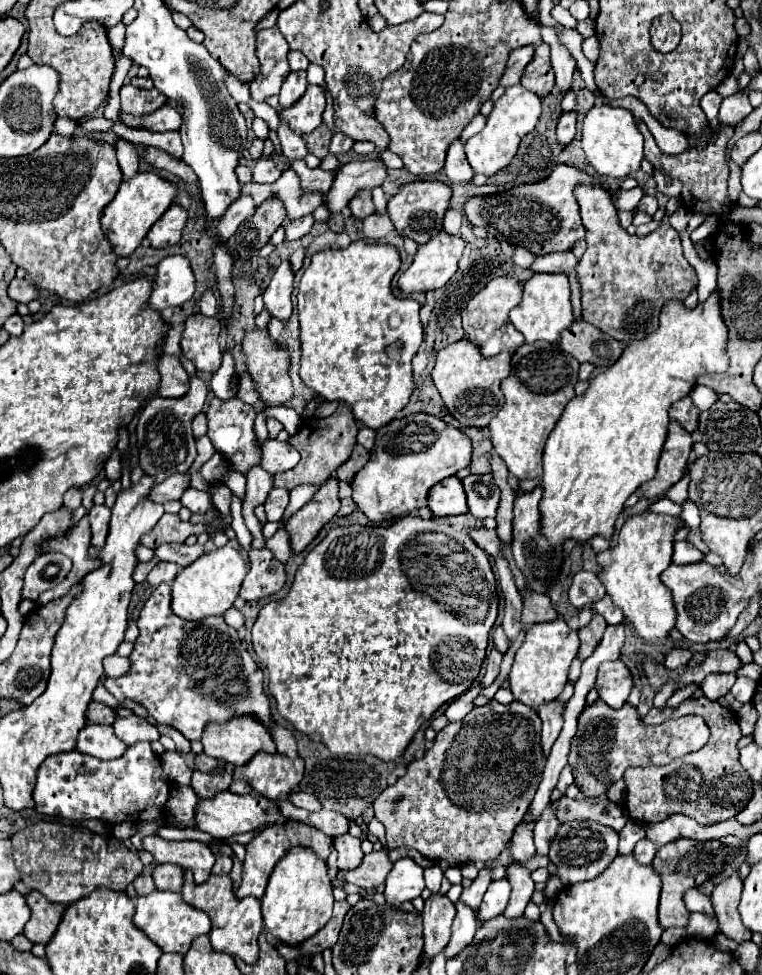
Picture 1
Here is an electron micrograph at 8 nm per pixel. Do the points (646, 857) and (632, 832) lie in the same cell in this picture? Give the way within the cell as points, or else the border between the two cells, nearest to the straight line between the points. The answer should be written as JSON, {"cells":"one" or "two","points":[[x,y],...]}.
{"cells":"two","points":[[632,854],[633,849],[636,847],[636,844],[639,841],[641,841],[641,839],[645,838]]}

